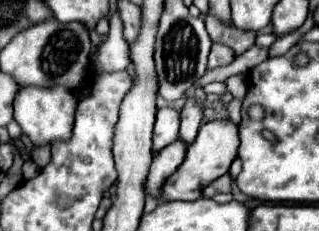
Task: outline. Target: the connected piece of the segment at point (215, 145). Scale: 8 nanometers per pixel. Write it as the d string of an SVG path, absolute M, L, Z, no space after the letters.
M216 120L202 124L196 140L188 146L184 162L178 166L178 170L162 184L160 188L160 200L172 202L172 200L184 200L192 202L202 198L202 190L216 178L228 172L232 160L236 158L236 150L240 146L238 140L238 126L232 124L230 120Z

